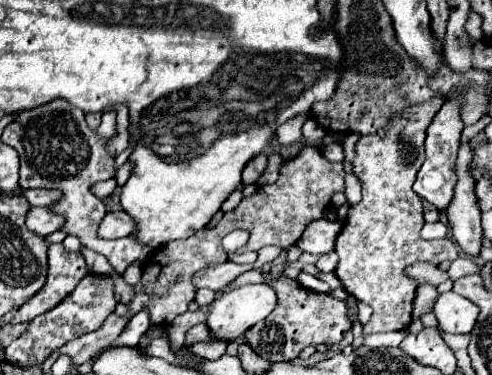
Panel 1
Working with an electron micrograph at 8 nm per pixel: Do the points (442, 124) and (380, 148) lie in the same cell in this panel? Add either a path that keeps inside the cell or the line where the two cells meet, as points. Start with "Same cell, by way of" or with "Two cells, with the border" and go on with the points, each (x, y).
Two cells, with the border (422, 198), (413, 189), (413, 183), (425, 160), (424, 144), (427, 129), (435, 115), (439, 112), (439, 109), (441, 109), (442, 103)

